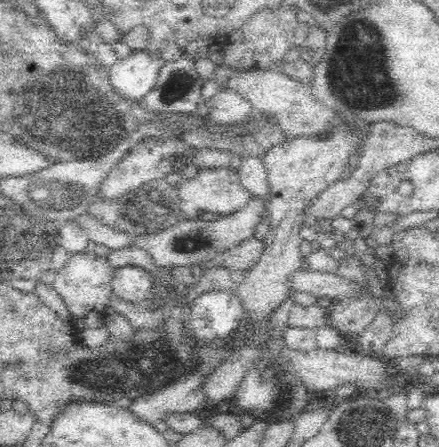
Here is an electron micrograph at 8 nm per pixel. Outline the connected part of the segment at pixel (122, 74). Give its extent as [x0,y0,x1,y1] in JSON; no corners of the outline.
[108,49,164,100]

